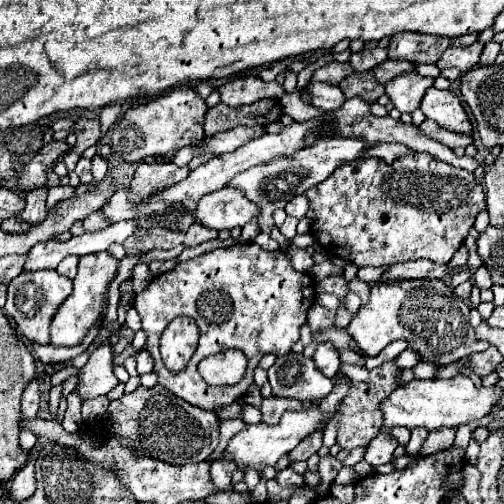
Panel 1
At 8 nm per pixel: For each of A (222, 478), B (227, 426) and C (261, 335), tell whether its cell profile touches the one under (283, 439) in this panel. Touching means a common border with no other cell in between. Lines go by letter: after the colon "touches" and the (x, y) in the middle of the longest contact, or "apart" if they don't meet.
A: touches (232, 459)
B: touches (233, 436)
C: apart

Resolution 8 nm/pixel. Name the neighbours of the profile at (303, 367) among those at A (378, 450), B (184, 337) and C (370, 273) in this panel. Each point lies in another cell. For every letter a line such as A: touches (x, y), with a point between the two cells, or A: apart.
A: apart
B: apart
C: apart

